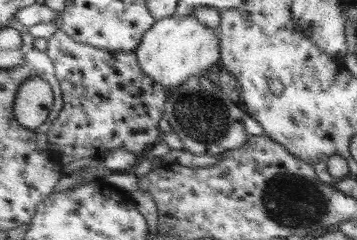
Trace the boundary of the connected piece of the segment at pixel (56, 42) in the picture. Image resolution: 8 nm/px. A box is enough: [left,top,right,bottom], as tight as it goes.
[47,27,167,160]

